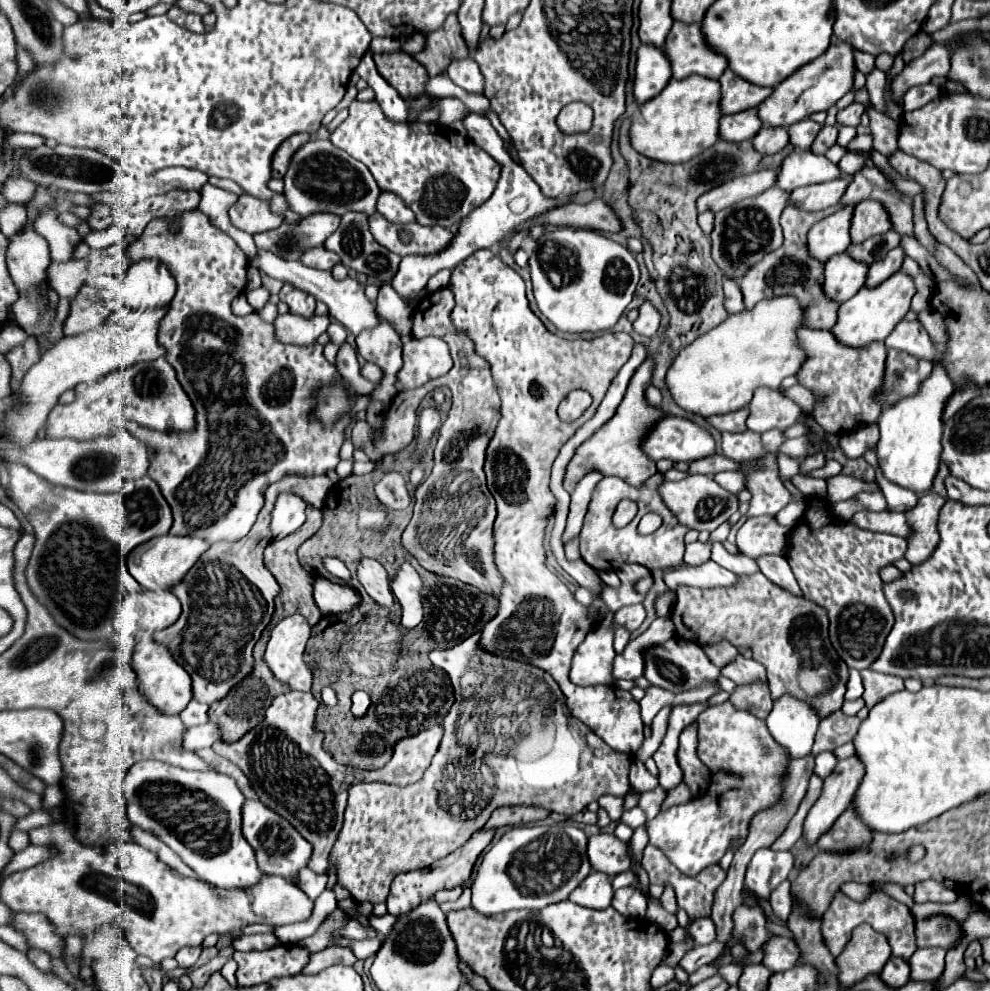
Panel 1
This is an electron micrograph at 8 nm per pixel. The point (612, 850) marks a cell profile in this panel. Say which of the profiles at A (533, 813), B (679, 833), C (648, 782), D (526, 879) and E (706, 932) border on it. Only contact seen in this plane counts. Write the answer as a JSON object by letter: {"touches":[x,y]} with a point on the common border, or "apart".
{"A":"apart","B":"apart","C":"apart","D":{"touches":[588,855]},"E":"apart"}

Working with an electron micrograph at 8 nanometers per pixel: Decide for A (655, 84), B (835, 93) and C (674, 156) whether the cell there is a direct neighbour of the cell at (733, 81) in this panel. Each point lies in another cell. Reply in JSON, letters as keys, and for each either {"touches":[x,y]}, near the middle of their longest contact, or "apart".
{"A":"apart","B":{"touches":[766,97]},"C":{"touches":[721,97]}}

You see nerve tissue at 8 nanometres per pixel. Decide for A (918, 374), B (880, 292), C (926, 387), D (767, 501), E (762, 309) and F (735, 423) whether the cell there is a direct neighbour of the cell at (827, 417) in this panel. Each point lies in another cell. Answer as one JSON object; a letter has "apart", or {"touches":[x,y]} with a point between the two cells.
{"A":{"touches":[883,380]},"B":{"touches":[849,344]},"C":{"touches":[879,416]},"D":"apart","E":{"touches":[804,348]},"F":"apart"}

